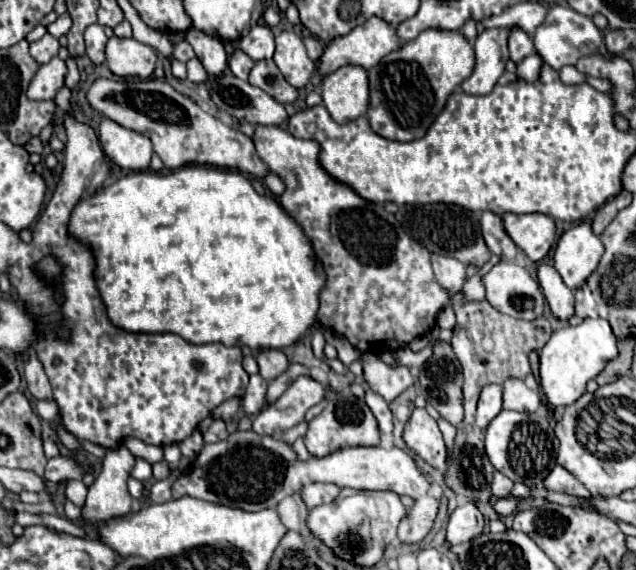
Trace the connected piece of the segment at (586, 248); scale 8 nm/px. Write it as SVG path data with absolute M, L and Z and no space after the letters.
M588 222L564 232L554 250L554 268L570 290L582 288L594 274L602 258L604 246Z

